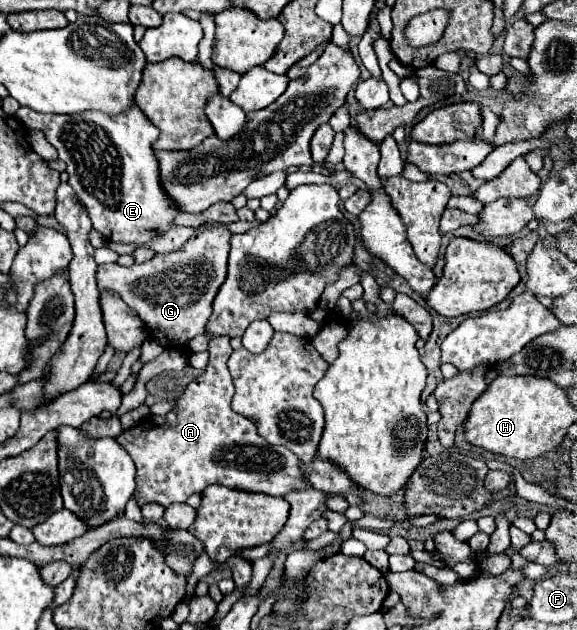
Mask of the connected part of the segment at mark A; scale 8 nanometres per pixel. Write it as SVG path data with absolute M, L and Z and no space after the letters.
M216 337L214 341L210 341L208 353L210 353L210 359L208 359L204 375L200 375L186 387L186 391L180 395L172 411L168 411L162 417L148 417L146 421L134 425L132 429L116 437L116 441L120 441L124 449L128 449L136 465L134 495L136 495L138 505L142 507L144 503L158 503L162 507L168 507L176 501L186 501L194 493L202 493L202 489L214 483L230 487L230 489L248 491L248 493L266 493L266 495L278 495L278 497L294 489L308 489L306 477L302 475L298 467L300 459L292 451L280 445L268 445L258 435L256 425L250 419L232 411L230 401L234 397L234 383L226 367L226 361L232 353L230 337Z

